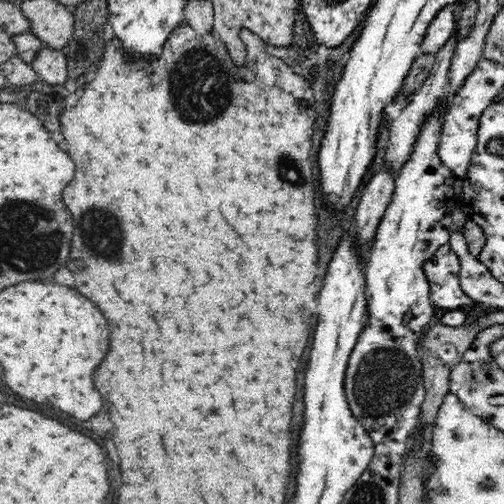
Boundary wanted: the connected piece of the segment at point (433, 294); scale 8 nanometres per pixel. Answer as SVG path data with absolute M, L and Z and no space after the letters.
M449 243L443 244L424 264L425 275L430 281L430 300L434 307L452 311L462 309L463 306L474 305L474 299L468 297L462 287L458 276L460 276L460 259L456 251L452 250Z

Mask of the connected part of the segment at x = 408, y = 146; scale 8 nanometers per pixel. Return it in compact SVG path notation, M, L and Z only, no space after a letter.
M452 32L450 40L435 53L436 60L430 72L430 76L424 80L424 84L420 85L418 90L415 90L414 94L410 96L408 104L402 110L401 114L396 118L396 120L390 121L390 135L389 135L389 145L387 146L387 152L385 154L385 168L393 174L393 178L398 178L402 166L408 158L410 158L410 152L414 150L414 142L418 138L418 132L421 131L422 126L426 122L426 118L430 116L430 112L434 110L436 104L440 102L440 98L443 98L447 93L447 82L448 73L451 65L452 55L454 54L455 46L460 40L456 32Z

